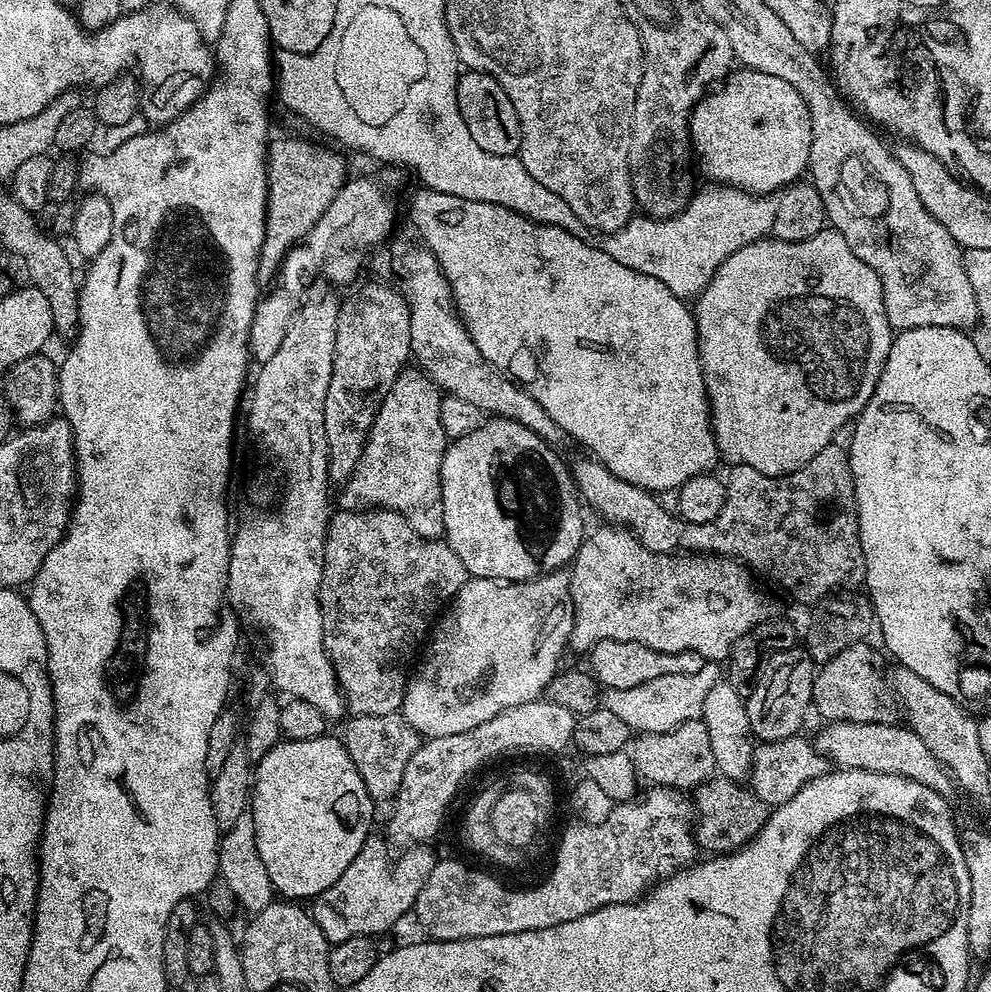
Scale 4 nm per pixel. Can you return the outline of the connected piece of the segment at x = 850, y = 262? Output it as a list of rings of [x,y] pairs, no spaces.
[[[825,230],[800,242],[786,242],[775,238],[763,238],[742,246],[726,258],[709,279],[703,293],[694,300],[696,329],[700,339],[700,361],[704,371],[704,381],[708,391],[708,406],[712,409],[712,428],[716,432],[716,448],[721,457],[729,460],[729,465],[745,464],[762,470],[762,474],[785,476],[810,462],[827,444],[833,443],[844,427],[855,421],[861,410],[870,402],[878,386],[878,378],[890,354],[894,329],[886,318],[886,306],[882,294],[882,282],[850,245],[846,238],[835,230]]]

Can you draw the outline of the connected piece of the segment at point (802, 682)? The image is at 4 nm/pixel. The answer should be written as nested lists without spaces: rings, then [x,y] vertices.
[[[804,646],[782,650],[764,663],[754,694],[746,698],[752,734],[757,741],[785,740],[801,731],[804,715],[812,708],[813,675],[814,661]]]

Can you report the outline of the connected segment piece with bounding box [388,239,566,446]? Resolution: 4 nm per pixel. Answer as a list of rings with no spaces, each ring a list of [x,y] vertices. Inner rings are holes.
[[[412,240],[391,241],[392,253],[388,264],[397,276],[399,287],[408,300],[410,310],[410,343],[412,356],[417,360],[425,376],[440,389],[441,393],[457,396],[473,406],[478,406],[489,417],[505,416],[517,420],[522,426],[534,430],[549,444],[559,445],[566,433],[558,422],[546,412],[544,407],[525,388],[510,379],[494,362],[482,358],[482,350],[474,346],[459,312],[452,303],[452,288],[442,274],[439,262],[423,243]]]

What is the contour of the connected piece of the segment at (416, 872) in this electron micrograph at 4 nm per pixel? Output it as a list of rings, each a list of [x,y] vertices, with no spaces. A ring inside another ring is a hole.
[[[369,835],[362,850],[358,850],[358,858],[346,866],[342,878],[311,901],[310,911],[314,922],[328,939],[329,945],[346,942],[346,938],[355,936],[376,938],[388,934],[407,912],[409,915],[415,909],[418,894],[432,867],[438,862],[428,849],[431,847],[412,846],[401,851],[404,853],[392,864],[392,856],[388,853],[389,841],[383,835],[376,835]]]

